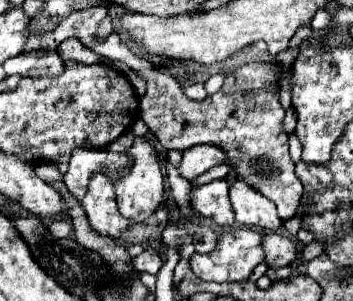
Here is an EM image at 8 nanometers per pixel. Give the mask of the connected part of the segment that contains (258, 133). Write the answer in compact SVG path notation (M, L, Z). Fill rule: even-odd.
M263 53L261 59L241 65L227 75L217 93L197 101L199 107L139 107L139 117L165 149L185 151L201 143L221 147L227 153L227 163L235 167L237 177L271 199L277 205L279 217L287 221L295 215L301 203L303 185L295 175L295 163L289 157L287 133L283 129L285 111L279 103L279 95L263 91L265 83L277 83L271 63L275 63L275 57Z

